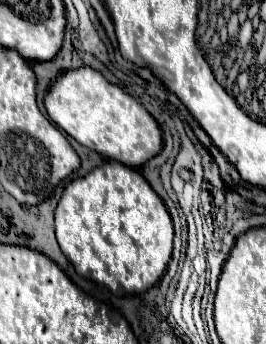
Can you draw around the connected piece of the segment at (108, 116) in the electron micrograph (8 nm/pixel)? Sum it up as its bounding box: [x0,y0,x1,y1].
[44,66,162,168]

